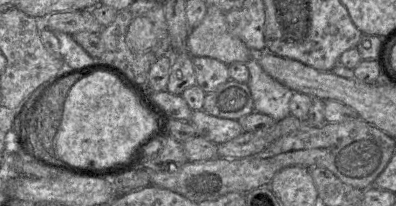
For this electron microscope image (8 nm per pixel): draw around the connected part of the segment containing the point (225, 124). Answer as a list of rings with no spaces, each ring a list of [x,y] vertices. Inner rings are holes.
[[[193,110],[190,122],[196,134],[216,144],[227,142],[243,133],[238,120],[220,118],[201,110]]]

